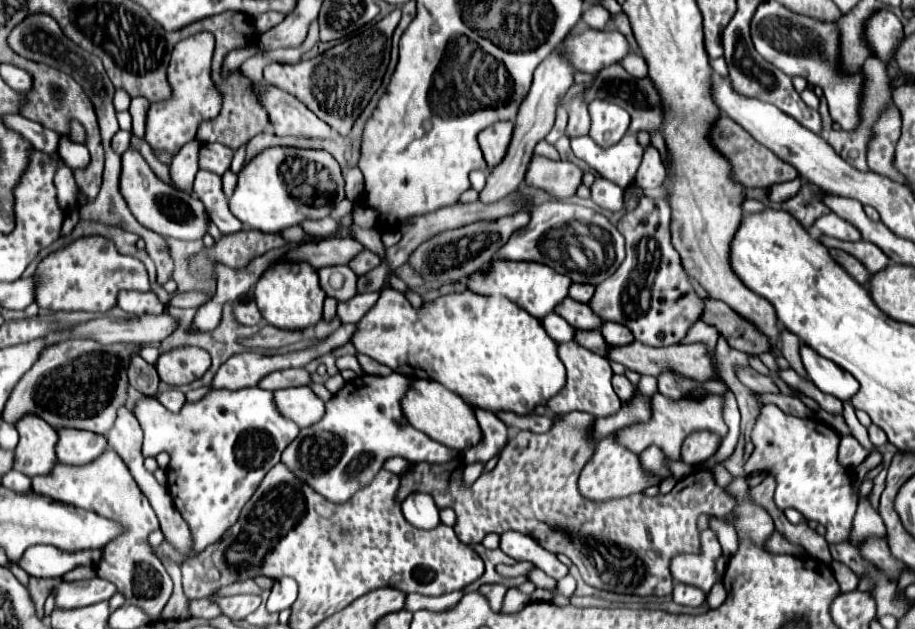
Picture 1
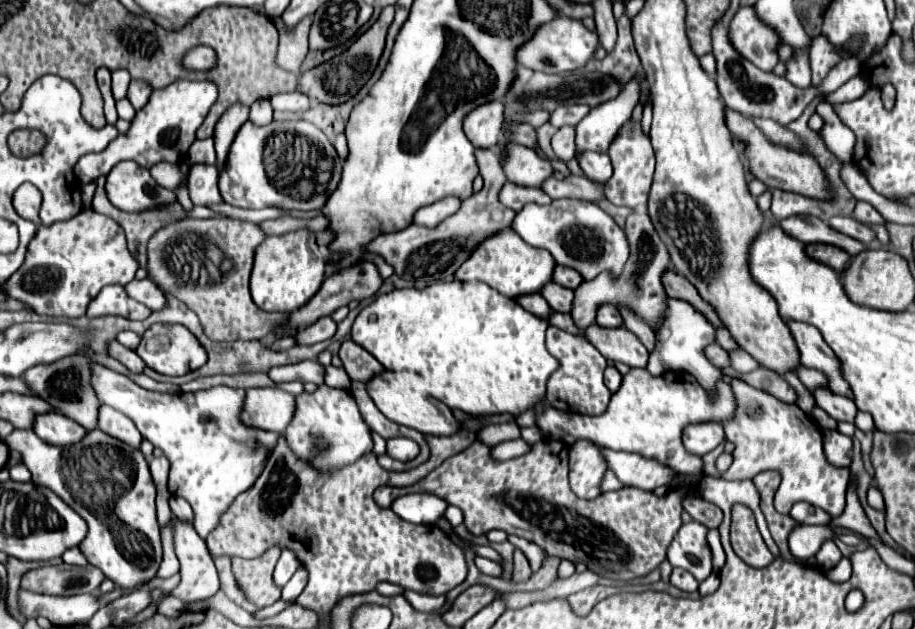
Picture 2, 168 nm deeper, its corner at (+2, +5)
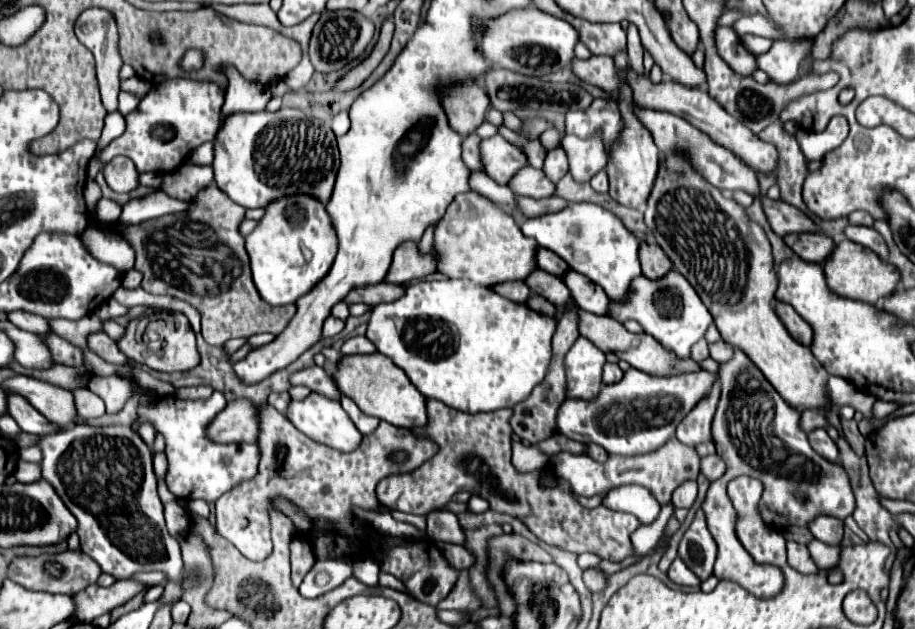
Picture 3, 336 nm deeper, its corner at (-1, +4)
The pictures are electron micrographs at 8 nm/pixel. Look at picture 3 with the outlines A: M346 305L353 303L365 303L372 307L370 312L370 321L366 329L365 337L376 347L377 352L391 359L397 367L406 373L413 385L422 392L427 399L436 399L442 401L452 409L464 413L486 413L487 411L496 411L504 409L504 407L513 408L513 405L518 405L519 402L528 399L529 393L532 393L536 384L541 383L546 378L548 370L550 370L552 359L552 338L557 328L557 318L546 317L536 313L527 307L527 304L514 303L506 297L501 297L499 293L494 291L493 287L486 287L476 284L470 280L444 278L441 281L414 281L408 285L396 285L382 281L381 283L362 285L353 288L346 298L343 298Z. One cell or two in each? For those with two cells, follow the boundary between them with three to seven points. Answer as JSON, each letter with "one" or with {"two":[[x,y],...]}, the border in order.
{"A":{"two":[[406,285],[403,293],[397,298],[387,302],[379,302],[372,308]]}}

